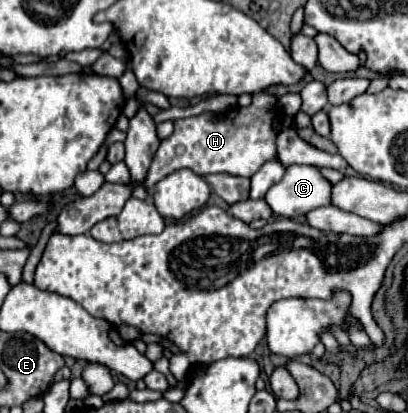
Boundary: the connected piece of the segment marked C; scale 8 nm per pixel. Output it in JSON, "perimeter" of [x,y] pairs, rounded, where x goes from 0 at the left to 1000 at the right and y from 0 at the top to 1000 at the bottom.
{"perimeter":[[[706,402],[696,431],[672,446],[652,489],[676,523],[730,528],[770,504],[814,494],[814,446],[770,402]]]}

